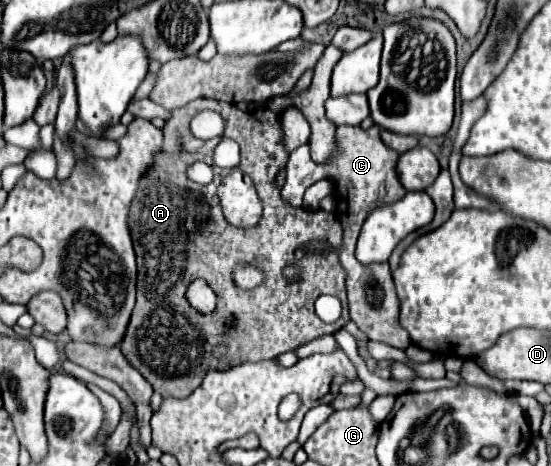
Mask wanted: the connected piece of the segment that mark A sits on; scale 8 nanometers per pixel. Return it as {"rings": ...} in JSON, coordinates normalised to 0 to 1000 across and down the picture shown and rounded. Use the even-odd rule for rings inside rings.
{"rings":[[[348,215],[345,223],[309,236],[309,253],[301,258],[298,275],[298,305],[294,322],[279,330],[279,352],[276,361],[250,386],[250,408],[243,416],[243,433],[236,438],[236,506],[243,519],[243,541],[247,541],[247,562],[250,562],[250,644],[247,661],[240,670],[229,721],[218,738],[221,760],[232,768],[232,777],[276,824],[279,841],[294,845],[298,854],[338,854],[359,824],[370,815],[374,798],[385,794],[410,794],[417,785],[439,781],[439,777],[472,777],[486,768],[501,768],[523,751],[534,751],[577,721],[588,717],[606,717],[617,708],[628,691],[635,691],[632,678],[632,648],[628,648],[628,579],[613,562],[613,541],[599,541],[592,549],[566,549],[559,545],[552,558],[534,554],[534,536],[544,524],[555,524],[563,515],[592,515],[595,524],[617,532],[621,528],[621,485],[617,472],[606,468],[603,455],[588,451],[559,451],[559,446],[534,446],[519,438],[508,425],[508,408],[497,399],[505,365],[512,365],[523,348],[523,330],[512,309],[512,275],[508,275],[508,245],[494,240],[490,232],[468,232],[457,240],[439,240],[425,223],[396,219],[396,215]],[[367,236],[392,236],[410,275],[407,275],[407,296],[421,296],[436,309],[436,361],[446,369],[465,403],[465,416],[479,442],[479,459],[472,468],[472,481],[457,494],[439,494],[428,485],[417,485],[403,468],[403,446],[392,421],[392,403],[399,386],[410,378],[407,361],[388,356],[385,330],[399,296],[385,300],[359,300],[345,283],[345,258],[367,240]],[[356,343],[370,343],[388,361],[388,386],[377,399],[359,399],[341,386],[338,361],[352,352]],[[446,562],[461,567],[475,588],[479,601],[472,614],[457,622],[436,622],[425,609],[425,575],[428,567]],[[519,571],[544,571],[548,592],[541,601],[523,601],[515,592]],[[356,597],[370,597],[388,627],[396,631],[396,661],[385,674],[363,674],[352,661],[345,661],[334,627],[341,609]],[[581,631],[603,631],[613,635],[621,648],[621,678],[606,695],[584,691],[574,670],[570,670],[570,644]],[[388,738],[410,738],[414,755],[399,773],[385,764],[385,742]]]}

